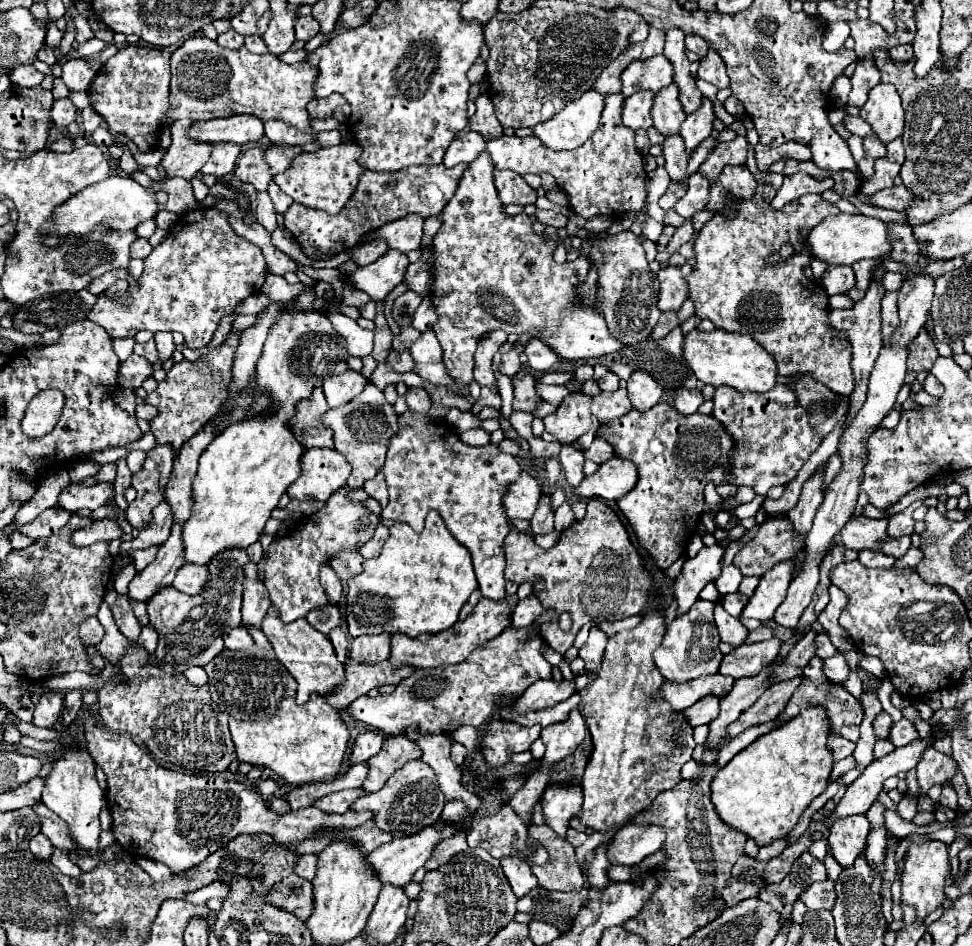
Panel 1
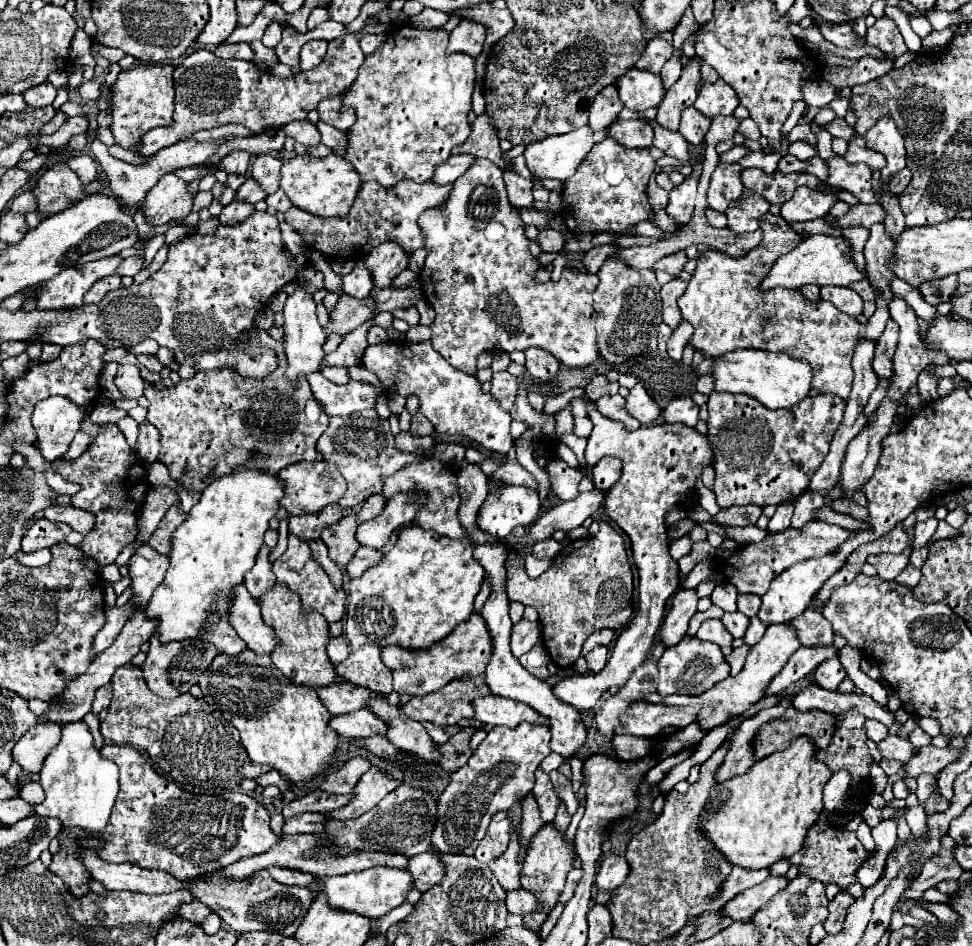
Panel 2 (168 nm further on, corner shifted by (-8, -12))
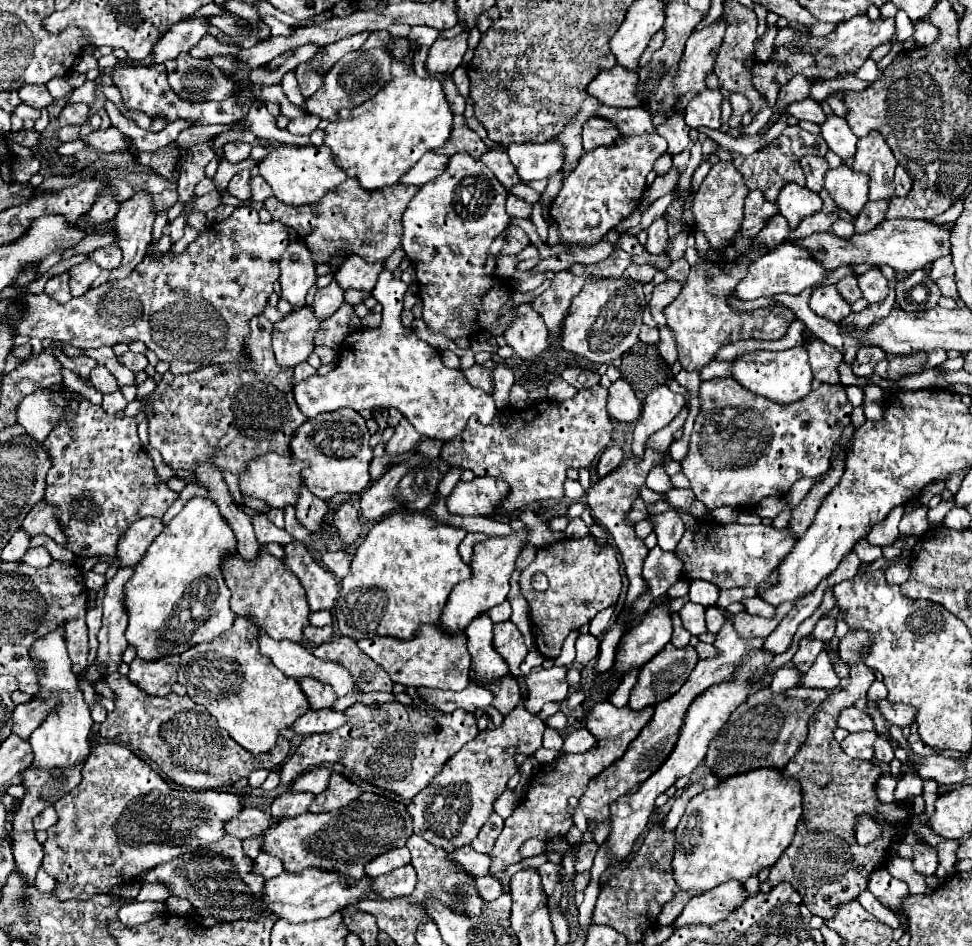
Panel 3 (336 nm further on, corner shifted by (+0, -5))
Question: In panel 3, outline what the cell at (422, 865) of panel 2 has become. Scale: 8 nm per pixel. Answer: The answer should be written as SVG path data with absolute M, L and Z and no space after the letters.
M411 863L395 869L393 873L375 877L373 881L373 891L379 893L383 899L391 899L391 897L399 897L399 895L409 895L415 889L417 883L417 875L415 875L415 867Z

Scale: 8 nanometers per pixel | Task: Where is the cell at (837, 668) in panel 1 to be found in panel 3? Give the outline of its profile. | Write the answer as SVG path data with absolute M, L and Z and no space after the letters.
M803 637L801 643L799 643L799 649L797 649L795 657L793 657L795 669L807 673L807 671L811 669L811 665L815 663L817 655L819 655L823 649L825 649L825 643L815 641L815 639L811 639L811 637Z

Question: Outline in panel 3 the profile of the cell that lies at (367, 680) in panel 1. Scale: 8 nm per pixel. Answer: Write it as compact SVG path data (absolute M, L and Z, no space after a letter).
M301 679L299 685L301 685L301 689L305 691L311 709L331 707L331 705L337 701L335 691L333 691L329 685L317 681L317 679Z

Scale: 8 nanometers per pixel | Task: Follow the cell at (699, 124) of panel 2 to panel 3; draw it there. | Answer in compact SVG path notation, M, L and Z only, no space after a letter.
M675 113L665 123L661 123L657 127L657 133L667 139L667 143L669 143L667 153L671 153L671 155L681 153L689 143L689 127L687 127L687 123L685 123L681 113L679 115Z

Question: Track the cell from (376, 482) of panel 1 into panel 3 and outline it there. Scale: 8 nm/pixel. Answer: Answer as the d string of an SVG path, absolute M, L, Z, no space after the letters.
M351 501L343 503L343 505L335 511L333 523L335 523L341 539L343 539L347 545L353 545L353 543L359 539L361 531L363 531L361 521L359 521L359 509L357 509L357 505L351 503Z

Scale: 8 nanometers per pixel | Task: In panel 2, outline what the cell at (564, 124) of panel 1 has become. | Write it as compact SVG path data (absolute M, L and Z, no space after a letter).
M581 126L573 132L529 144L523 156L527 160L527 168L537 180L567 180L575 174L591 148L593 132L589 126Z

